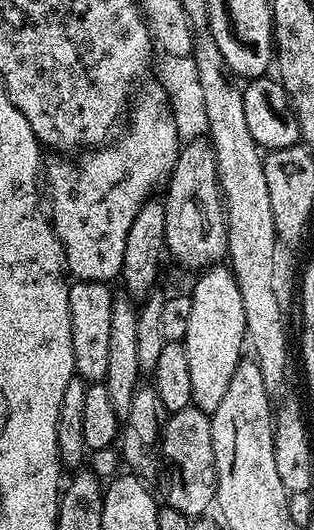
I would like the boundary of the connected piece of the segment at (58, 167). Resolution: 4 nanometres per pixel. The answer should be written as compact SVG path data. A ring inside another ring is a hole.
M153 83L153 85L144 85L145 84L137 90L136 96L133 98L132 104L129 106L128 121L130 117L130 126L123 131L122 138L120 138L119 141L111 140L109 143L101 147L95 147L89 151L83 152L77 159L58 159L62 161L54 161L51 165L49 162L49 164L45 166L44 193L48 198L48 216L54 226L54 234L58 236L58 242L62 245L64 265L71 278L80 281L104 281L110 283L113 282L113 277L115 280L115 278L121 274L122 264L124 263L124 243L128 239L128 227L132 227L132 219L136 219L136 213L140 211L142 204L151 200L151 198L155 196L154 188L156 188L157 185L158 188L165 186L170 176L170 172L176 167L180 140L177 135L176 123L173 121L173 111L170 110L169 99L166 97L166 93L160 84Z

